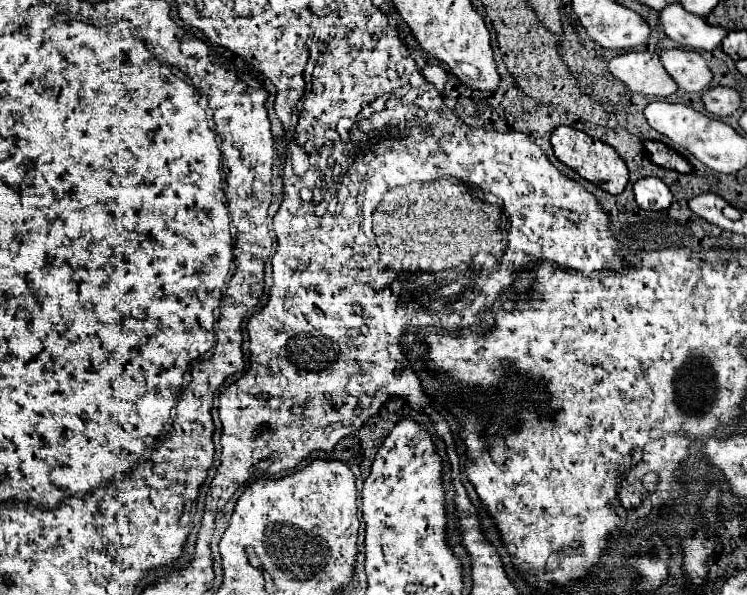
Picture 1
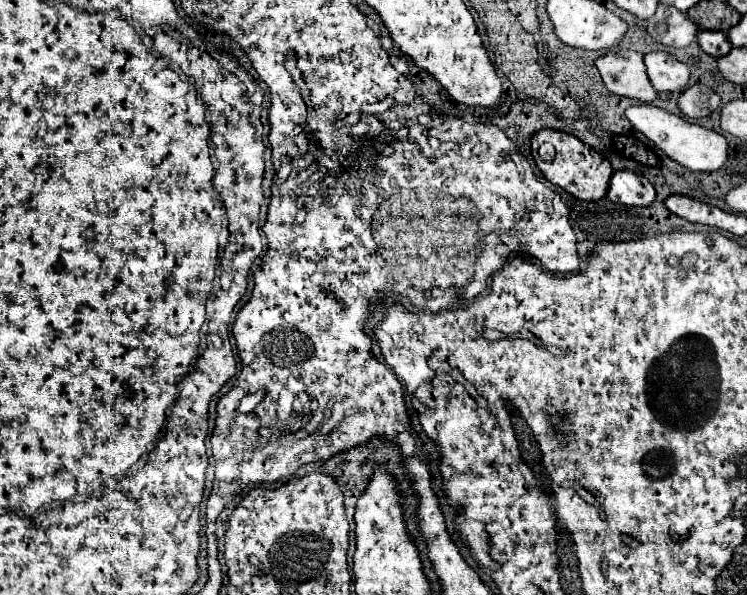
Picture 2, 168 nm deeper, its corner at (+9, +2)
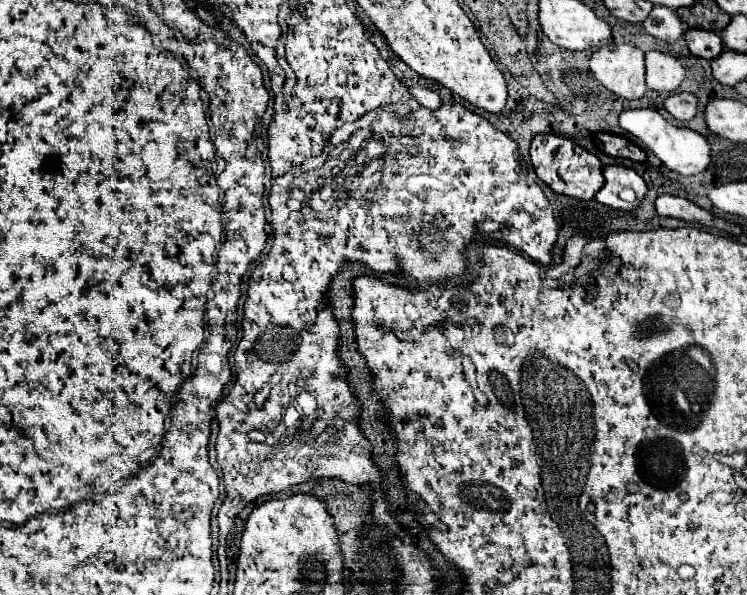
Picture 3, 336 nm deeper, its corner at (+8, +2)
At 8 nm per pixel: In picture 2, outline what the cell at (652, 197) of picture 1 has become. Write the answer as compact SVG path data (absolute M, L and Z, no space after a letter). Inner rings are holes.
M619 170L611 178L611 186L607 192L607 198L615 204L625 206L651 206L657 192L653 184L631 170Z

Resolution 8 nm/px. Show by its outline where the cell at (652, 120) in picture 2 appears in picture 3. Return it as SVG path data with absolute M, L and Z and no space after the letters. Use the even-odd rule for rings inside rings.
M624 110L620 114L620 128L626 130L628 134L632 134L634 138L638 138L648 150L654 152L654 156L672 172L682 174L682 176L694 176L700 174L708 168L710 164L710 144L708 140L684 126L676 126L672 122L668 122L666 118L662 118L656 110Z

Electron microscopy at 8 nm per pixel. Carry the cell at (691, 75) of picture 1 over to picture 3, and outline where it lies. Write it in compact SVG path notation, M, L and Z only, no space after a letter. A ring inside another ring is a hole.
M656 50L646 52L646 86L656 92L674 92L684 80L684 66L678 58Z

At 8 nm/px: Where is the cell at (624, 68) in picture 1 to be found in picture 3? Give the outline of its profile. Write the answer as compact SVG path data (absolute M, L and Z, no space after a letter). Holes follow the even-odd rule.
M604 44L590 56L592 76L610 92L636 100L646 92L644 52L630 44Z

